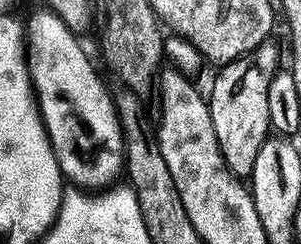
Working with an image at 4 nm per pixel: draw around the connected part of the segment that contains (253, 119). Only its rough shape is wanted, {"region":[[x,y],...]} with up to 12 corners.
{"region":[[274,41],[218,71],[209,93],[225,164],[250,175],[272,133]]}

